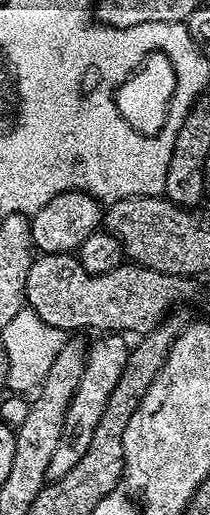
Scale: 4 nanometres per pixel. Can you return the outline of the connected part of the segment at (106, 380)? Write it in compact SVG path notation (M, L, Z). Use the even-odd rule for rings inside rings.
M105 333L88 348L85 357L85 372L79 381L79 389L75 389L75 397L71 408L71 421L66 422L65 432L59 441L59 449L55 449L55 457L51 457L51 465L47 465L46 480L52 481L63 477L83 453L87 453L87 445L91 445L91 437L95 434L95 425L103 417L103 409L107 409L107 401L111 397L115 385L119 385L119 377L123 377L123 368L127 366L127 357L131 350L130 344L125 344L126 336L121 333Z

